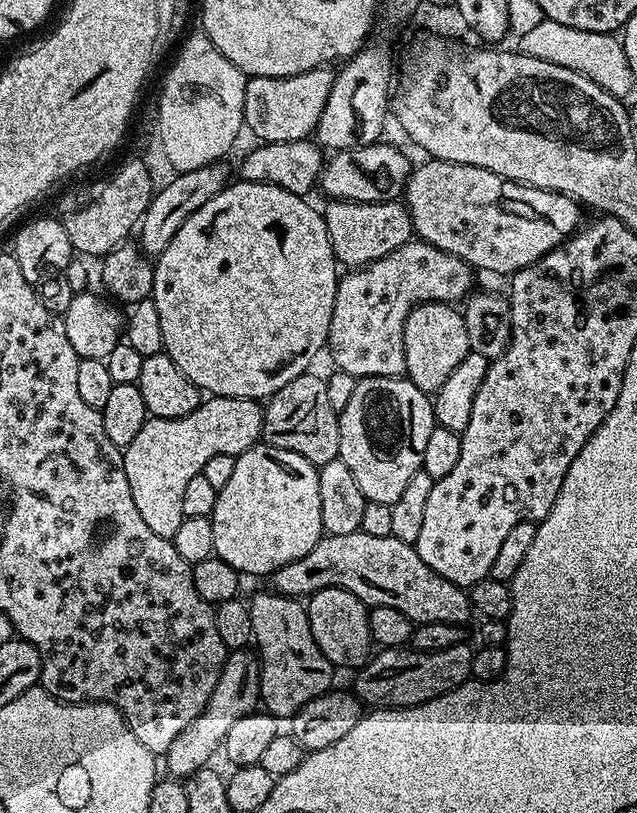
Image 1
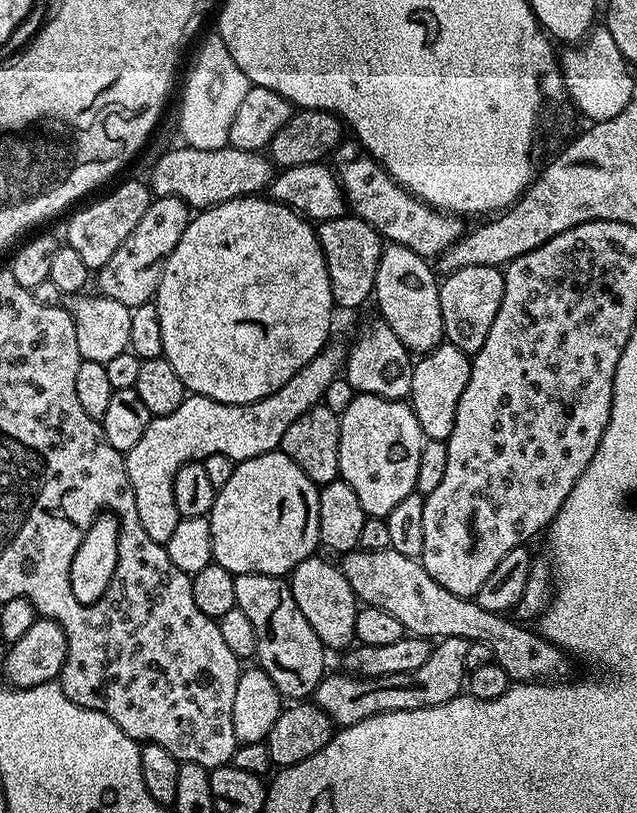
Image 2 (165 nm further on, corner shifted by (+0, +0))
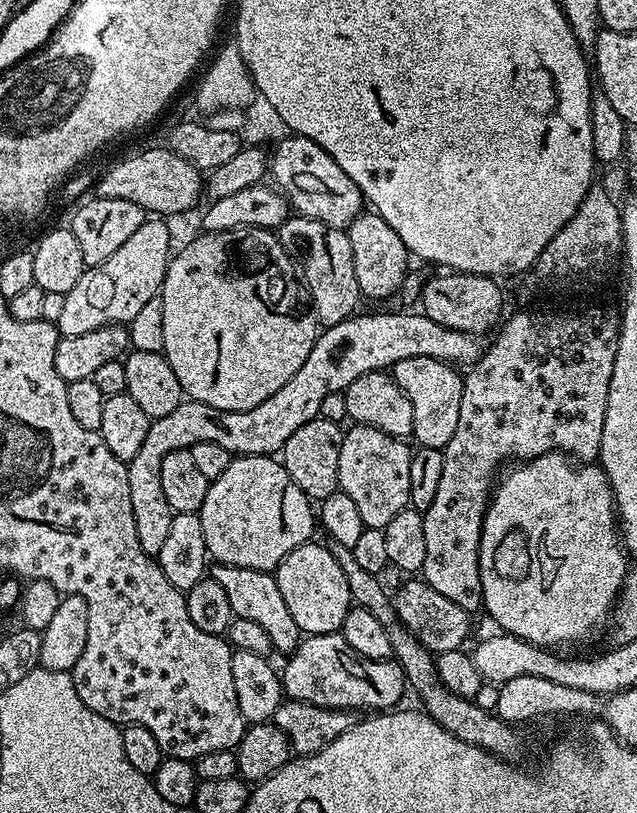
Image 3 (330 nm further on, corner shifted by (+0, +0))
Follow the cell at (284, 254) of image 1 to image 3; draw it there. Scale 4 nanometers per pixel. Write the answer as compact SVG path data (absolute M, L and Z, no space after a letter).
M237 228L235 232L204 232L197 240L192 240L184 249L177 251L169 259L166 278L160 287L160 301L162 302L162 342L164 343L164 357L170 362L174 375L182 386L185 397L197 400L206 406L214 406L218 410L254 410L270 394L278 394L298 370L302 370L302 362L310 358L310 350L314 346L318 335L318 321L312 311L312 301L308 298L308 289L304 287L294 261L282 246L279 235L266 228Z

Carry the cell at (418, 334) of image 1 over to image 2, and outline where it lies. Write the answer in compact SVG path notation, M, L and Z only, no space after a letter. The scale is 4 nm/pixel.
M388 244L374 278L374 305L380 311L379 319L387 322L412 354L423 354L445 343L438 276L428 264L431 263L414 254L414 250L401 244Z

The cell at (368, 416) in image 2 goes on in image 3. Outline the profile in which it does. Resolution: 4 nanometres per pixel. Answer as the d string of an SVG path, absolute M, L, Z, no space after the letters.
M352 424L342 438L342 450L338 454L338 488L350 494L354 506L366 528L385 528L402 509L409 507L410 494L410 462L413 449L407 448L405 441L399 436L382 434L382 430L374 430L365 424Z

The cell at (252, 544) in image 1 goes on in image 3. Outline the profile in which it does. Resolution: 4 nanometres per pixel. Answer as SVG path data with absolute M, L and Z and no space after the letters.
M272 456L233 458L226 471L209 483L199 514L209 557L216 564L263 572L272 572L290 550L309 543L313 539L312 527L318 524L313 501L294 486L294 478Z

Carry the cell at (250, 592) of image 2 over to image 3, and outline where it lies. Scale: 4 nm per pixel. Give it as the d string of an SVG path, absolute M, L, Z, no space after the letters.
M216 564L211 569L210 578L226 590L226 598L230 598L230 610L233 617L241 616L250 618L250 622L258 622L262 630L270 637L273 649L277 653L290 654L299 646L302 633L298 622L294 622L290 610L286 610L286 601L282 598L282 590L278 590L278 582L272 572L262 570L250 570L242 566L230 566L229 564Z

